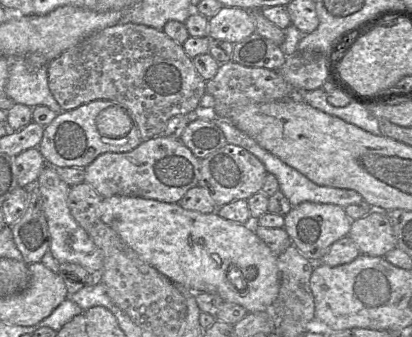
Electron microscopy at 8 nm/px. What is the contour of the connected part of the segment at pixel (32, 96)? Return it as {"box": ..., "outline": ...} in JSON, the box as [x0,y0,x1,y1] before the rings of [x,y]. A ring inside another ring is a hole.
{"box":[5,57,60,114],"outline":[[[7,57],[9,77],[5,86],[5,95],[15,104],[24,104],[30,108],[46,106],[59,114],[60,105],[48,86],[47,67],[39,69],[29,64],[23,57]]]}

